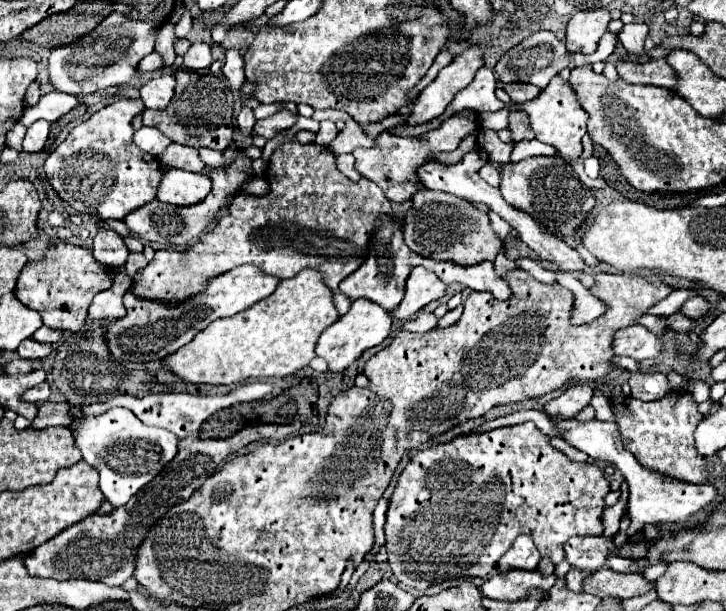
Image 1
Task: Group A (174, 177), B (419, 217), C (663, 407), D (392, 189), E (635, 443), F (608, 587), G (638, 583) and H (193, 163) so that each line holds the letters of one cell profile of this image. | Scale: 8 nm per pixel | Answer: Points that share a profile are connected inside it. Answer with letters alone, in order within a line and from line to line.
A
B
C E
D
F G
H

